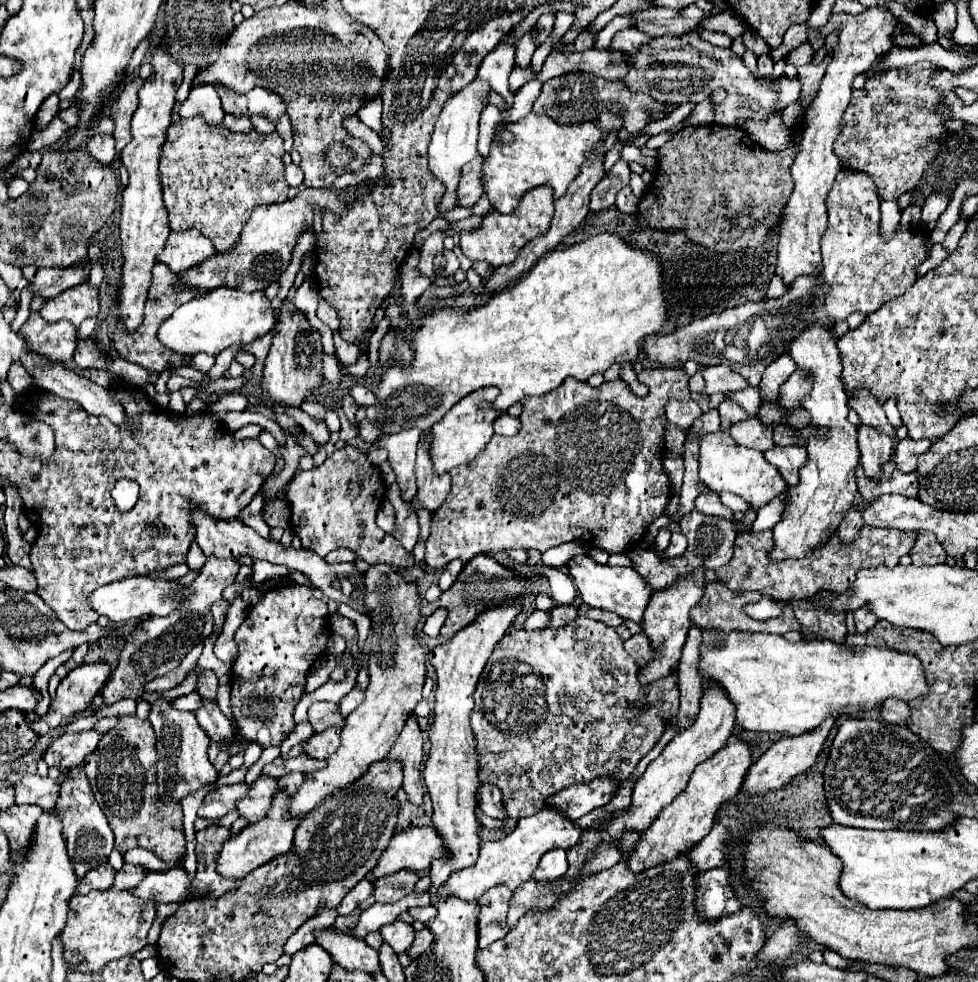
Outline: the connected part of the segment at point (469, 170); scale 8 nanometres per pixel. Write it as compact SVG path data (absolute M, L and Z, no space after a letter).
M478 154L472 162L468 162L462 168L462 182L458 184L458 206L462 206L462 208L474 206L482 194L480 166L482 166L482 156Z

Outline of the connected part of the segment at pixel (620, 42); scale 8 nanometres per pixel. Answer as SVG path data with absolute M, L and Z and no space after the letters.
M630 28L630 30L622 30L622 34L616 34L616 36L612 38L610 46L606 46L606 50L622 50L622 52L626 52L626 54L632 54L632 52L638 50L640 44L644 44L644 42L648 42L648 40L650 40L650 38L648 38L646 34Z

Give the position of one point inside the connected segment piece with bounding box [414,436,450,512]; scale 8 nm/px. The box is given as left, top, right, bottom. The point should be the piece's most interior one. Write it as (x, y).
(432, 489)

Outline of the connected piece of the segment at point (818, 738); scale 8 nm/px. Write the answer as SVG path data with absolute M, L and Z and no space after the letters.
M826 718L826 722L822 722L822 726L816 726L814 730L810 730L810 732L806 732L802 736L786 736L786 738L780 738L778 742L774 742L770 746L770 750L756 764L752 764L742 790L746 794L758 794L758 796L762 796L762 794L766 794L770 790L780 790L794 776L806 772L816 762L816 756L820 754L822 744L824 744L826 736L830 734L834 722L836 722L836 718Z

